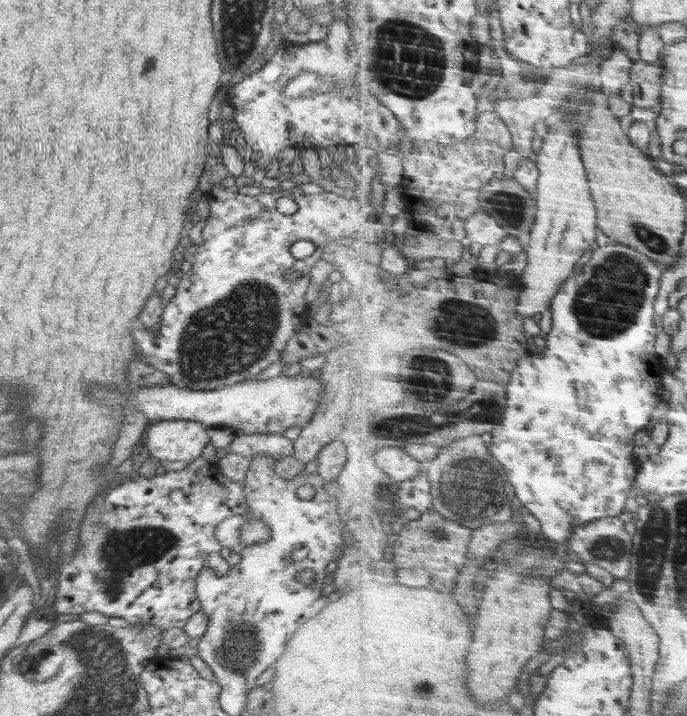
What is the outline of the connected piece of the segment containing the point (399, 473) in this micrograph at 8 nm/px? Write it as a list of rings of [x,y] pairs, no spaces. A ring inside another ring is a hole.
[[[392,446],[380,450],[375,462],[377,468],[384,470],[400,482],[406,482],[406,480],[420,476],[423,464],[424,462],[410,456],[404,448],[392,448]]]

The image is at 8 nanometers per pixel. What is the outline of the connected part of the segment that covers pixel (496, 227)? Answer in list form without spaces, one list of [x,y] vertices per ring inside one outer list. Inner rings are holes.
[[[484,210],[468,219],[467,236],[473,242],[479,242],[484,246],[500,245],[509,235],[496,219]]]

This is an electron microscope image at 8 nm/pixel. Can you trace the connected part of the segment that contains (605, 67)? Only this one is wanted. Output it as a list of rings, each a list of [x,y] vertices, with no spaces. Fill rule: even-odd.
[[[623,49],[613,51],[613,55],[601,66],[599,76],[603,90],[610,96],[621,96],[622,88],[632,80],[632,66],[636,64]]]

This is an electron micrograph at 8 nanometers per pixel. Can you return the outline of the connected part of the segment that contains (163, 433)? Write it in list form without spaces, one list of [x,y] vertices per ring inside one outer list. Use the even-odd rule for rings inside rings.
[[[164,420],[148,424],[146,445],[151,457],[158,460],[185,460],[190,463],[201,456],[204,446],[208,444],[210,437],[206,432],[206,426],[190,420]]]

